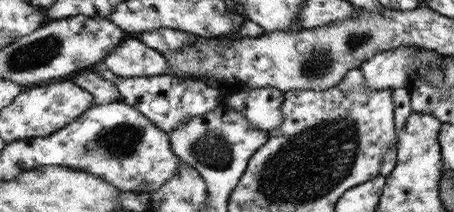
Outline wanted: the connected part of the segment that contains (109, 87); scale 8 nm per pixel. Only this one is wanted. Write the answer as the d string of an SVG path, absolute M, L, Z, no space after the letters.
M94 68L72 74L72 81L93 95L93 105L106 105L120 100L114 82L105 80Z

